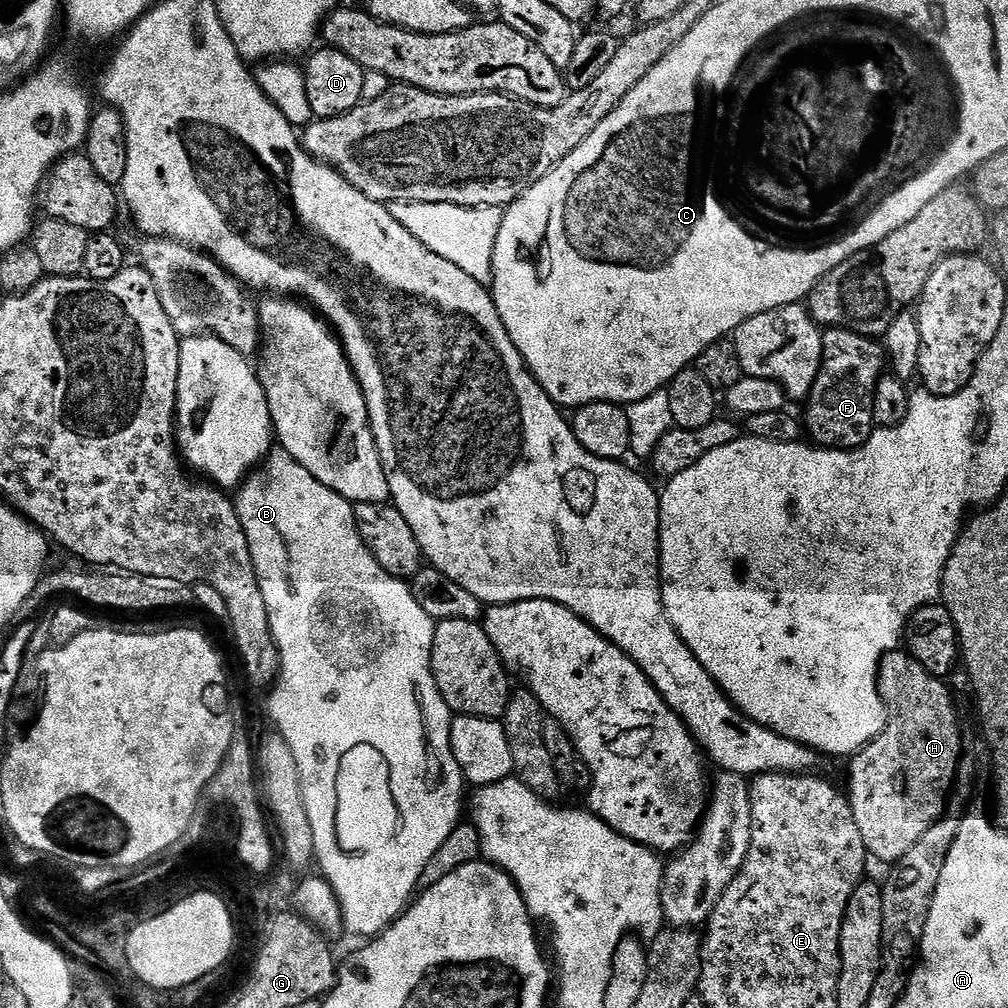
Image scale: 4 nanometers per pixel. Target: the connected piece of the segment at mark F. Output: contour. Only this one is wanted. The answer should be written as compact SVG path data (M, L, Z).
M830 328L823 333L824 349L818 378L803 405L802 424L813 445L850 452L860 448L874 430L872 407L874 390L886 372L883 343L871 336L860 336L845 328Z

